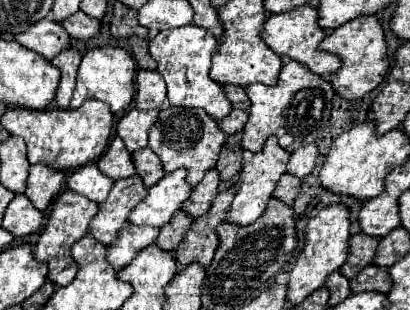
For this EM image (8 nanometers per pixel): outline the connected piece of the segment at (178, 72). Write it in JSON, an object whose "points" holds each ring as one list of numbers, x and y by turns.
{"points":[[198,25,160,31,154,39,150,39,150,55,158,63,158,73,164,77,168,85,170,105,200,107,218,121,232,111,230,101,224,99,224,87,210,79,210,65,218,47,220,47,220,41,212,37,206,29,200,29]]}

